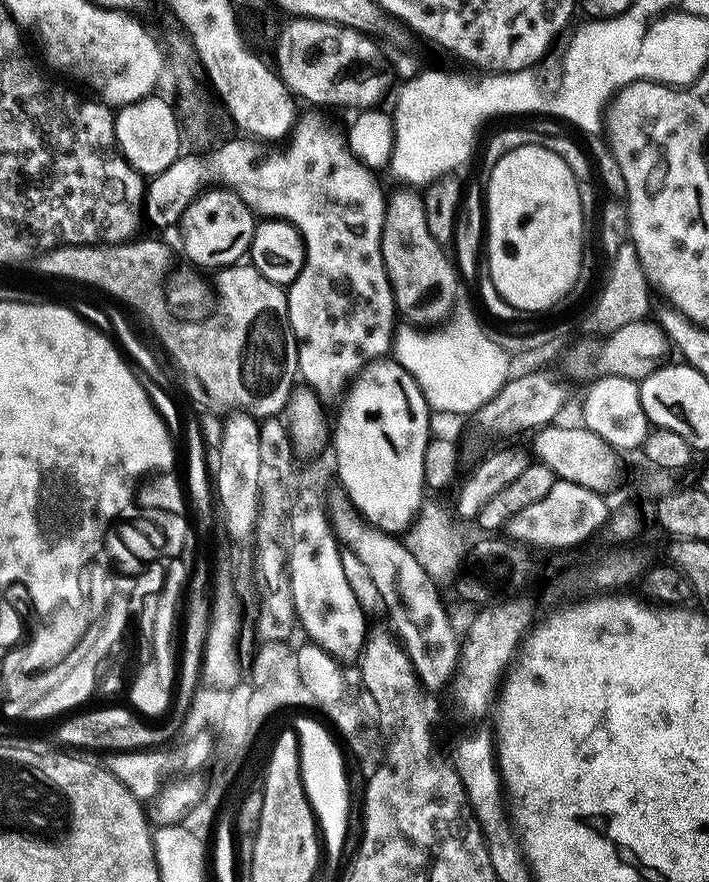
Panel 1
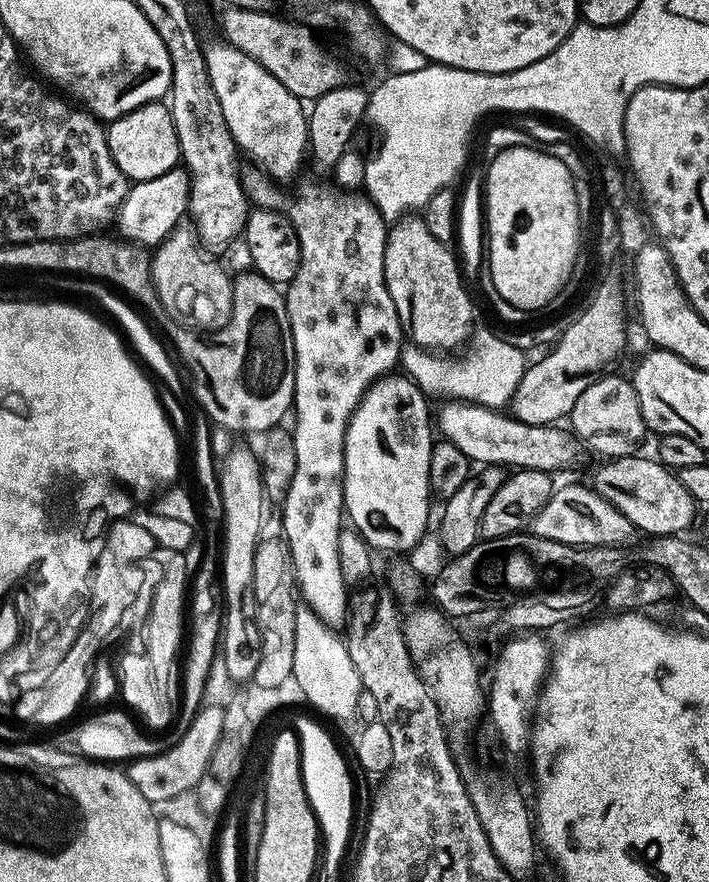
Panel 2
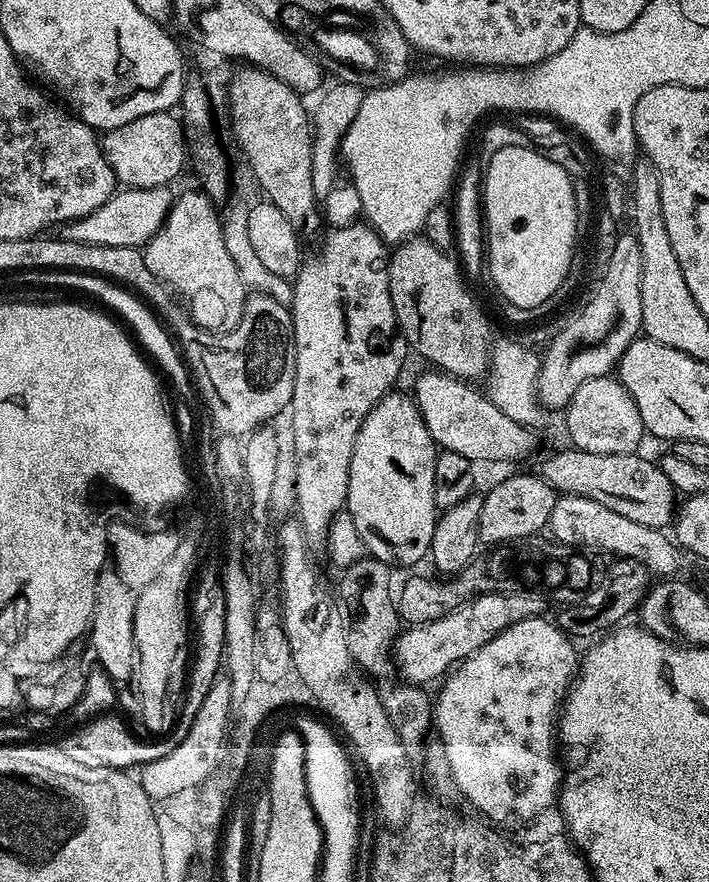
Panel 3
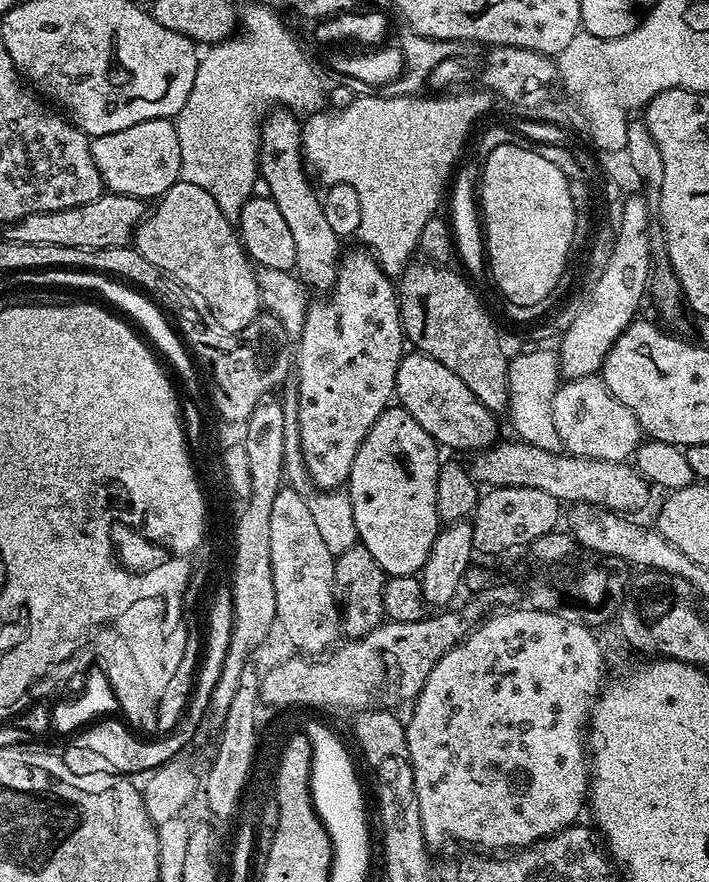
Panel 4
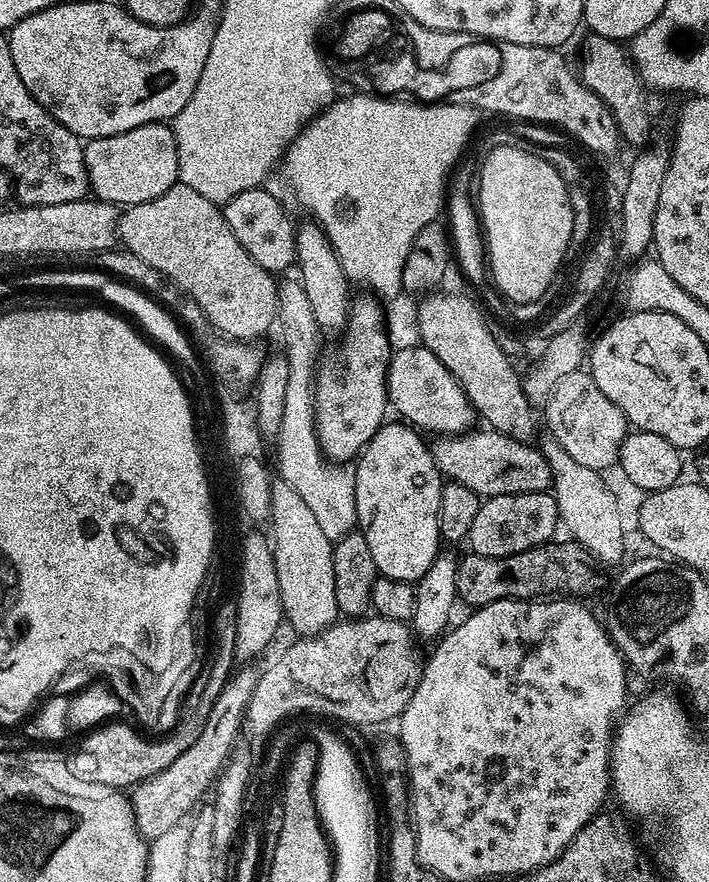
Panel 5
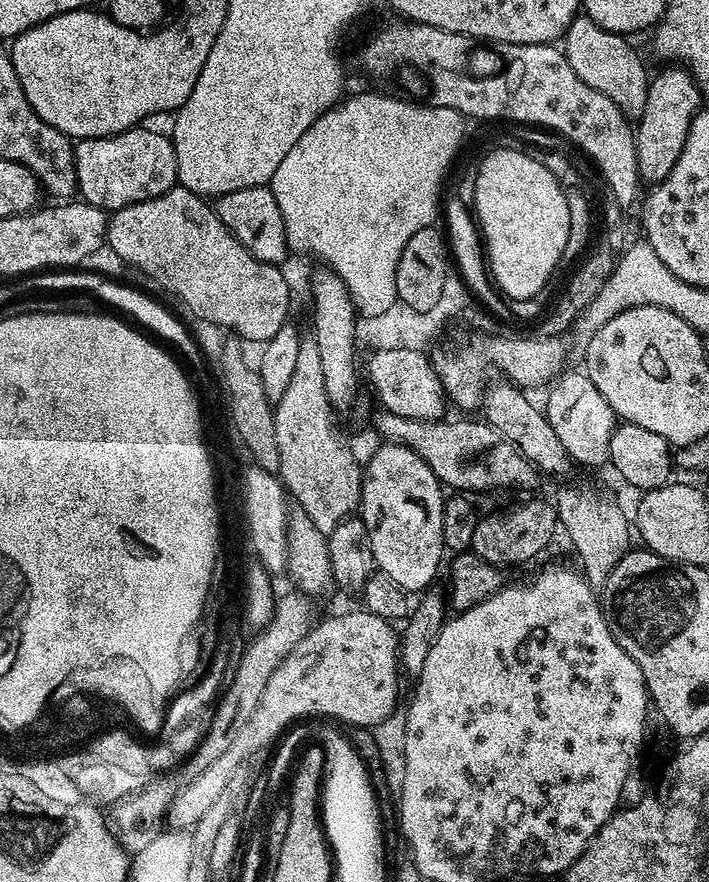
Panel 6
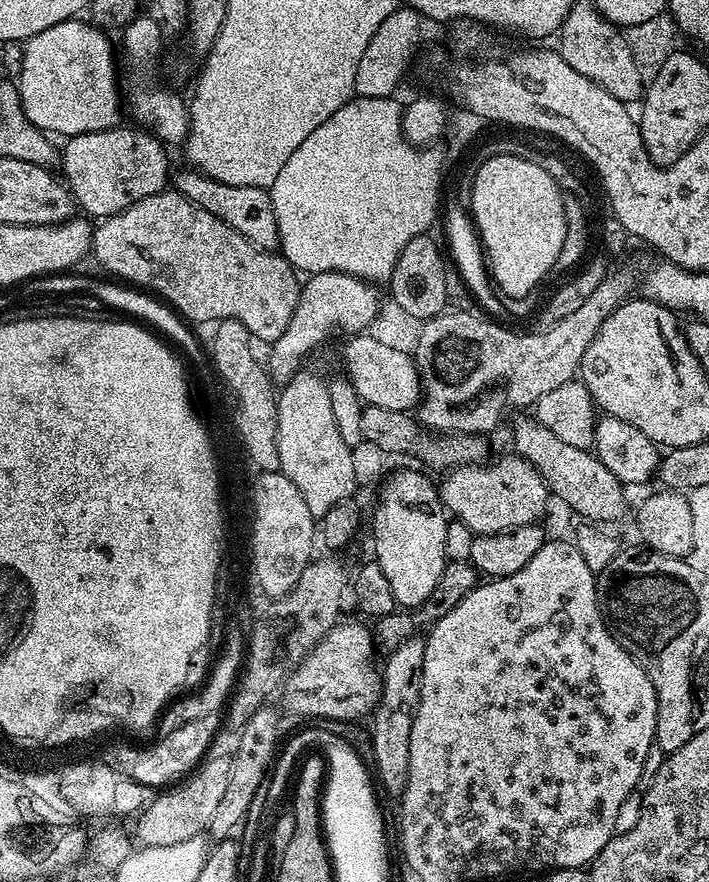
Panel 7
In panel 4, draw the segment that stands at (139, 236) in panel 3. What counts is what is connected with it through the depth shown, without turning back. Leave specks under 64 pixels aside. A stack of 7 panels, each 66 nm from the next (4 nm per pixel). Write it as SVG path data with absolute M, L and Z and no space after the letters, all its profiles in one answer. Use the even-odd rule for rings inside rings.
M102 194L94 202L70 210L43 212L27 216L25 220L11 225L6 236L9 240L30 242L34 246L70 246L71 248L109 248L131 245L136 227L146 215L145 201L137 196Z

